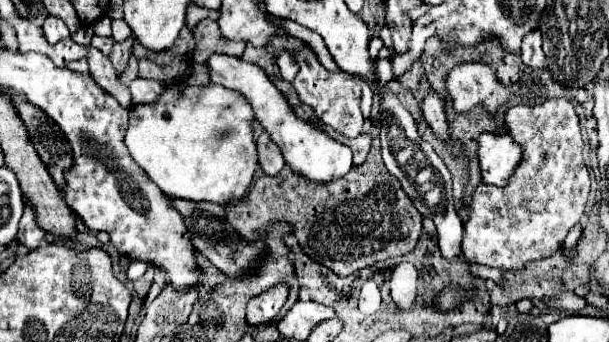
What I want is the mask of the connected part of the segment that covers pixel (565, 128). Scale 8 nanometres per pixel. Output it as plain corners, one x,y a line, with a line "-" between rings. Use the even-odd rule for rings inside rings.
568,98
546,100
538,106
512,106
506,110
506,128
514,142
522,148
522,160
506,186
478,186
468,206
468,220
464,224
462,254
468,262
478,262
494,268
518,270
528,260
552,256
562,248
570,228
584,216
584,206
590,192
590,172
584,164
582,134
578,114

